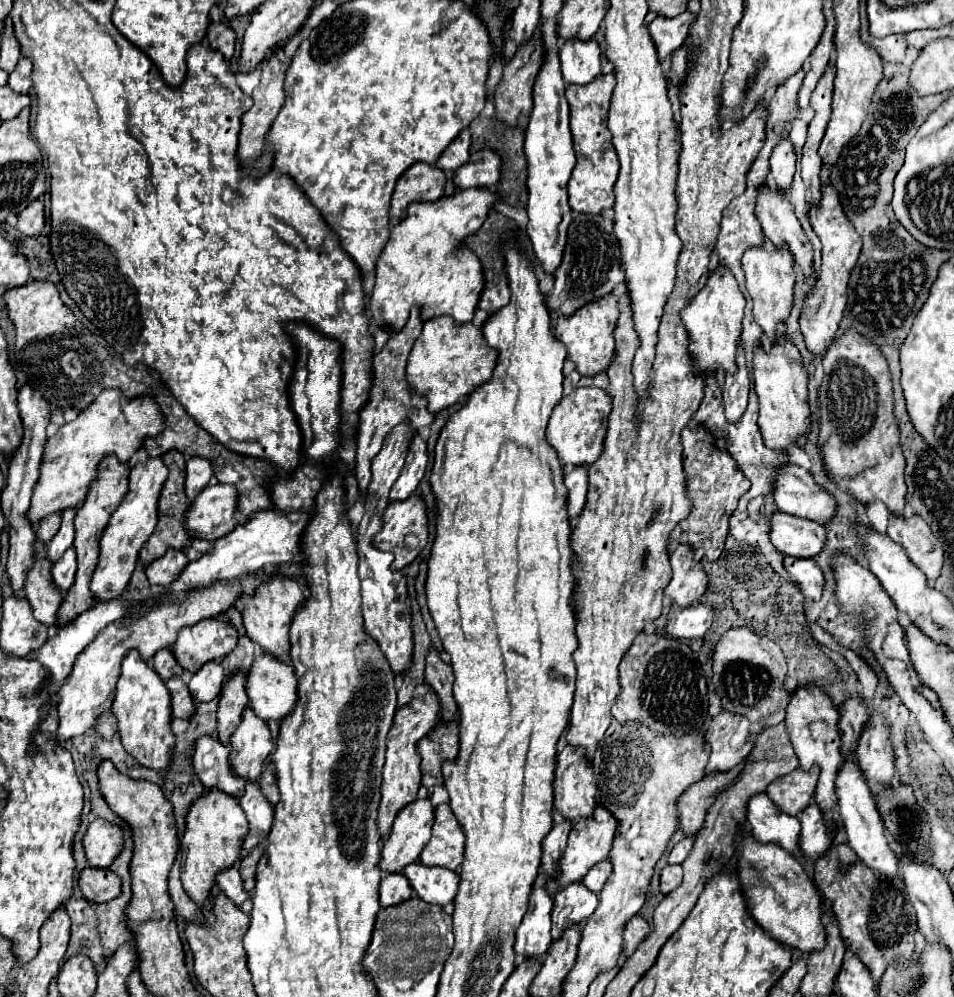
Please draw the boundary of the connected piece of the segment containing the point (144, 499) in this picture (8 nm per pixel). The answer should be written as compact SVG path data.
M148 457L144 463L136 463L130 467L128 479L130 489L120 507L112 513L110 523L100 539L100 561L90 583L90 589L94 591L98 601L110 601L114 597L120 597L124 587L128 585L138 561L138 551L144 547L158 523L158 497L164 481L168 479L168 467L160 457Z

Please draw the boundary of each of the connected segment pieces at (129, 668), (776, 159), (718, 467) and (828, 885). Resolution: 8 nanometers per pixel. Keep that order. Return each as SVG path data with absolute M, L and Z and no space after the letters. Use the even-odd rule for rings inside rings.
M130 651L122 663L122 675L114 699L114 717L118 719L118 731L124 749L142 765L156 771L166 771L172 763L172 749L176 735L170 729L172 721L172 697L164 681L140 661L138 651Z
M782 139L772 151L772 159L770 159L770 173L776 181L776 187L782 193L786 193L792 187L794 163L796 163L796 155L794 155L792 143L788 139Z
M696 425L694 429L686 427L682 431L682 445L692 511L688 519L678 523L678 529L682 529L680 543L690 543L694 549L704 549L704 557L708 561L716 561L728 537L730 513L736 509L738 499L750 489L750 481L744 477L742 469L726 449L714 449L714 445L710 445L710 433L704 425Z
M836 843L826 849L826 853L818 861L814 861L814 881L818 881L824 897L830 901L846 949L862 959L862 963L870 969L874 981L880 981L882 973L892 961L904 965L908 957L912 957L918 925L914 907L910 905L910 901L906 901L906 889L900 869L894 879L878 877L878 873L862 865L848 843Z

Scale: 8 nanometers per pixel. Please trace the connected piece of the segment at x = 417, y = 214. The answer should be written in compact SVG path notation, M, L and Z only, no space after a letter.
M496 151L472 153L472 159L454 175L460 191L434 203L412 203L406 219L392 227L392 235L376 263L376 285L370 297L370 307L380 307L382 323L400 331L410 317L412 305L422 307L424 321L440 315L450 315L456 323L472 321L484 277L480 259L464 247L464 239L482 227L490 207L498 201L498 195L486 187L500 181L500 167L502 159Z

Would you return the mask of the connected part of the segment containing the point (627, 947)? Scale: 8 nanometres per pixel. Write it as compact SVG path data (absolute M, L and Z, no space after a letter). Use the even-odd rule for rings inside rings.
M634 915L624 927L624 953L632 955L648 933L650 933L650 925L640 915Z

